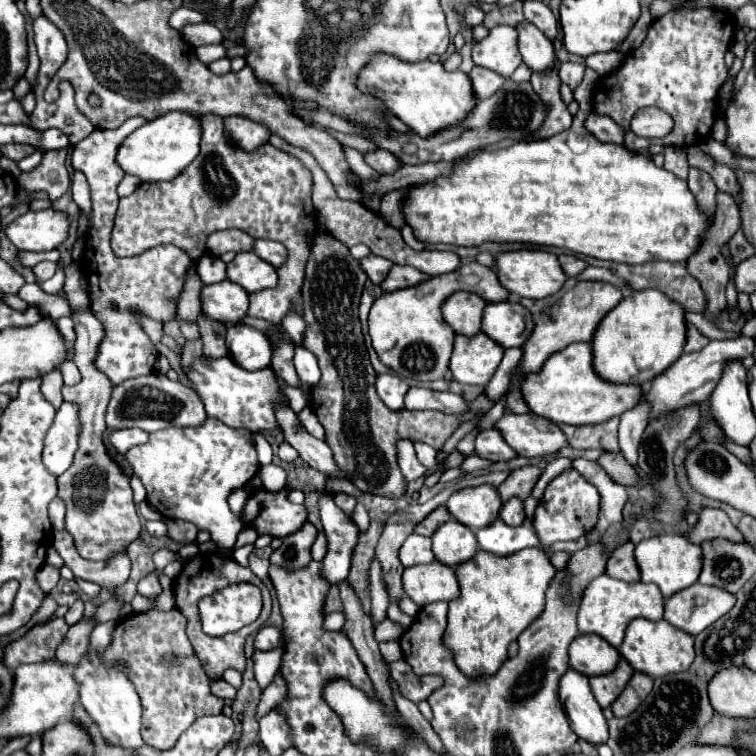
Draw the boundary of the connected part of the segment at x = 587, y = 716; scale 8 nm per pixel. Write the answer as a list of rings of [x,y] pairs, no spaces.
[[[569,669],[559,681],[559,697],[573,731],[581,739],[593,745],[607,743],[607,721],[589,689],[589,679],[585,675]]]

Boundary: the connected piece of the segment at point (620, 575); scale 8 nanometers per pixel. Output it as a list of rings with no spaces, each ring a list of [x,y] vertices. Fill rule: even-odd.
[[[627,543],[627,545],[621,545],[617,551],[613,551],[611,559],[607,561],[605,573],[613,579],[621,579],[621,581],[627,581],[627,583],[639,581],[639,567],[635,563],[633,549],[635,549],[635,545]]]

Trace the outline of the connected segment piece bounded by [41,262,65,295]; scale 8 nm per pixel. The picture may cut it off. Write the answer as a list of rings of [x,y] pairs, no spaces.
[[[57,262],[55,275],[53,275],[53,277],[51,277],[49,281],[45,281],[45,283],[41,285],[41,289],[43,289],[45,293],[57,295],[57,293],[61,291],[61,287],[63,287],[63,281],[65,281],[65,273],[63,271],[63,267],[61,267],[61,262]]]

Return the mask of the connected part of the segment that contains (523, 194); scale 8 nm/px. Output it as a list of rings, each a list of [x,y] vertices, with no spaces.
[[[585,69],[585,79],[581,81],[581,85],[573,91],[575,93],[575,101],[579,101],[579,111],[573,117],[573,125],[569,131],[581,133],[583,137],[587,137],[589,147],[587,151],[583,151],[581,155],[575,155],[567,143],[567,131],[553,135],[551,139],[543,139],[543,141],[531,141],[531,143],[515,143],[507,149],[499,149],[499,151],[491,151],[491,153],[481,153],[475,155],[471,161],[461,163],[459,167],[455,167],[453,175],[447,177],[439,177],[433,179],[431,183],[425,185],[413,185],[409,191],[409,197],[403,203],[403,211],[405,211],[405,219],[407,223],[413,227],[413,233],[417,239],[421,241],[429,241],[429,243],[449,243],[449,245],[481,245],[485,241],[505,241],[505,243],[537,243],[537,245],[551,245],[551,247],[563,247],[563,249],[571,249],[575,253],[581,255],[589,255],[595,259],[605,259],[605,261],[617,261],[617,263],[627,263],[627,265],[639,265],[639,263],[649,263],[651,259],[659,259],[659,261],[669,261],[669,263],[685,263],[693,253],[695,247],[699,247],[699,235],[703,235],[703,231],[707,231],[707,227],[711,227],[711,223],[707,223],[707,219],[703,219],[703,213],[699,211],[699,203],[695,203],[695,197],[691,195],[687,181],[679,179],[677,175],[671,175],[667,169],[657,167],[653,163],[651,157],[639,155],[639,153],[631,153],[627,151],[623,145],[615,145],[615,143],[599,143],[599,139],[595,139],[587,129],[585,129],[585,120],[589,113],[593,111],[593,95],[595,86],[599,81],[599,75],[593,69]]]

